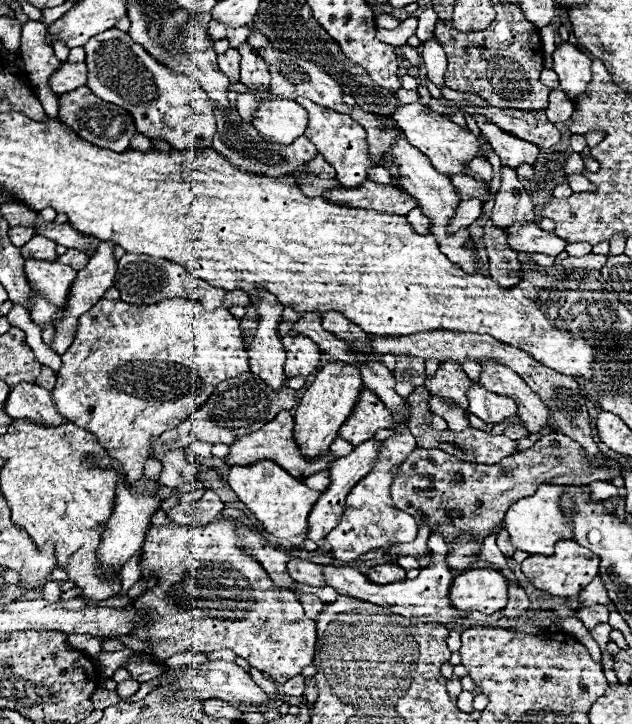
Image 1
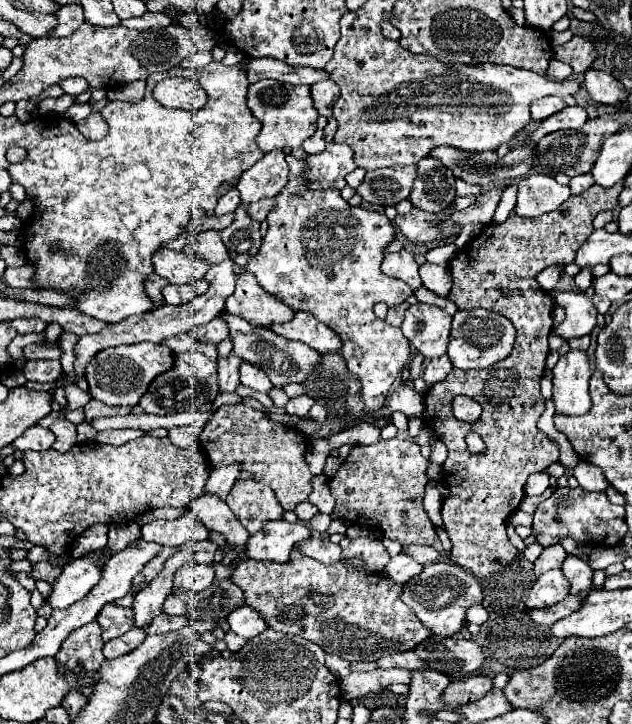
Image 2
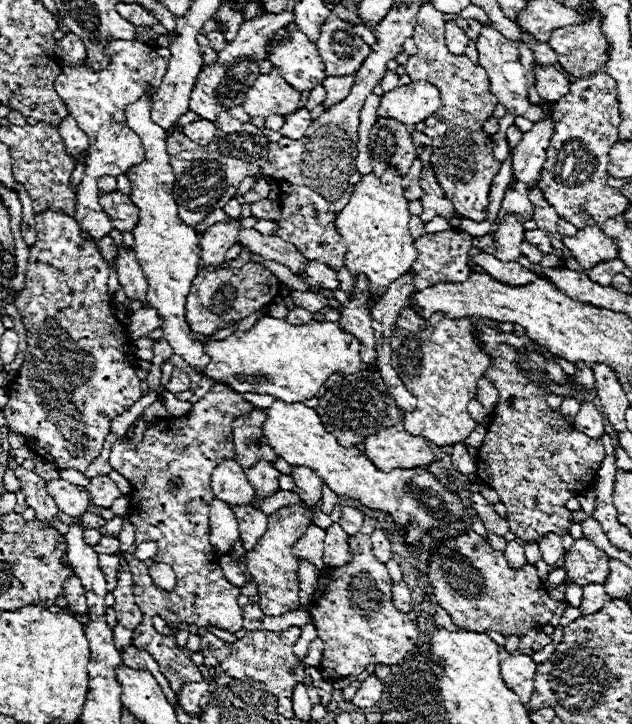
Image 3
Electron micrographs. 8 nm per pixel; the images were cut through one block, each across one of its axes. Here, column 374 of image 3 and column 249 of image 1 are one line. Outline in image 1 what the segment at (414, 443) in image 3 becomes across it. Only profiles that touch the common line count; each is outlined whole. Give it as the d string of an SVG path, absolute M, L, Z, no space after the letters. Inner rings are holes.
M284 410L272 422L264 424L260 430L256 430L252 434L246 434L246 436L238 438L238 442L230 444L230 452L224 458L224 462L228 466L252 466L252 462L258 462L260 458L272 458L272 462L276 462L278 466L284 466L284 470L288 470L288 474L298 476L298 478L306 478L306 476L312 476L320 470L328 470L330 464L334 462L332 454L328 452L324 458L320 458L316 462L310 462L310 460L302 458L300 448L296 446L294 436L292 436L292 428L294 428L294 418L288 410Z

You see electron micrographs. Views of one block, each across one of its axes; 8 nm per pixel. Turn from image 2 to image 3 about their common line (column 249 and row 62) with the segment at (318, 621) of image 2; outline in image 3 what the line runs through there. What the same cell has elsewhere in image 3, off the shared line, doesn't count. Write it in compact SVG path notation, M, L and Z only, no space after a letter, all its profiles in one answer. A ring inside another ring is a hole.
M596 10L590 12L584 12L586 20L582 26L558 28L548 40L548 46L558 54L558 62L576 78L602 70L608 60L608 42L600 30L600 16ZM590 12L594 18L588 18Z

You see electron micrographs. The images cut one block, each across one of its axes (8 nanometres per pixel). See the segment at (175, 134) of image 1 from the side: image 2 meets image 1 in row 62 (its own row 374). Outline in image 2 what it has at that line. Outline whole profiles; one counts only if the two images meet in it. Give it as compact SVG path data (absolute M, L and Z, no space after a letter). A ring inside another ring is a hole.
M140 342L130 346L116 346L98 352L86 368L86 382L92 398L102 400L110 406L136 406L152 380L168 370L174 368L174 354L164 344L154 342Z

